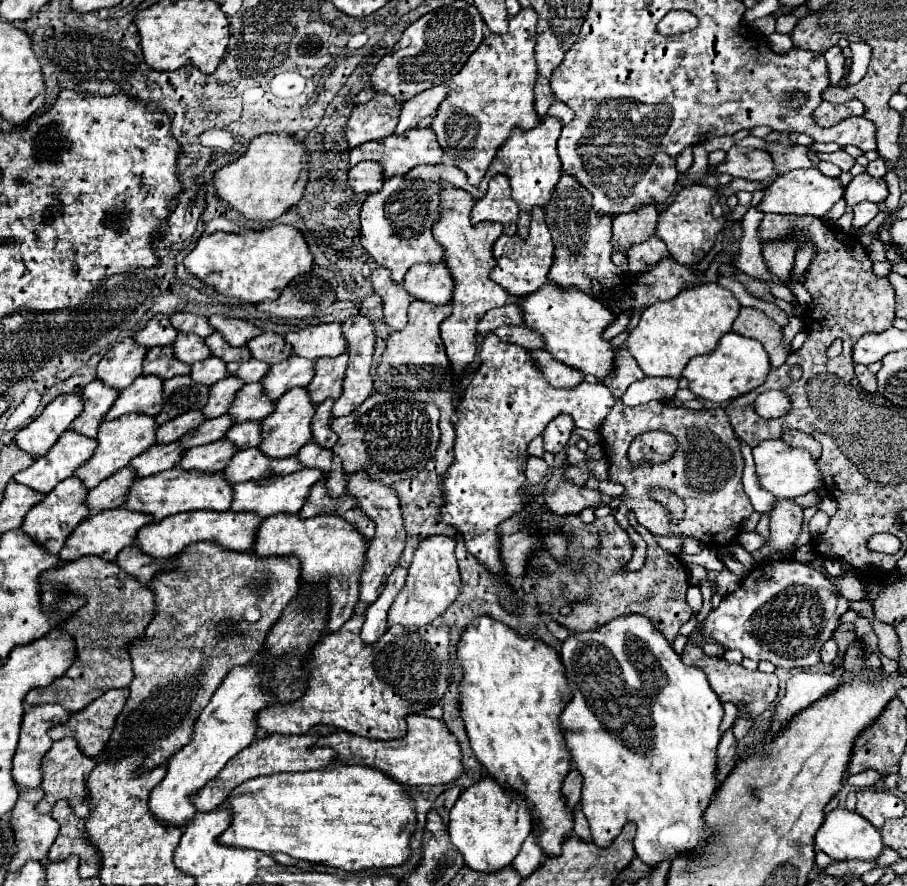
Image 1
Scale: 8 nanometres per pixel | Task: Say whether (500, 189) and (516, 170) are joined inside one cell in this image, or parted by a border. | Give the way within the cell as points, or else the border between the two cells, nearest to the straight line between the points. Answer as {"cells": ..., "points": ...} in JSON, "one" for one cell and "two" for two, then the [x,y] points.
{"cells":"two","points":[[490,181],[494,178],[494,175],[497,174],[504,174],[509,177],[512,196],[519,207],[520,216],[517,220],[517,224]]}

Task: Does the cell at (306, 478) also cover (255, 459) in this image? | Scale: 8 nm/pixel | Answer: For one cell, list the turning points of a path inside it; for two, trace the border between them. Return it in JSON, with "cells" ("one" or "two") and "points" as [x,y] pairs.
{"cells":"two","points":[[233,486],[236,485],[236,483],[243,483],[251,480],[255,481],[267,479],[268,477],[289,475],[290,473],[301,471],[303,468]]}

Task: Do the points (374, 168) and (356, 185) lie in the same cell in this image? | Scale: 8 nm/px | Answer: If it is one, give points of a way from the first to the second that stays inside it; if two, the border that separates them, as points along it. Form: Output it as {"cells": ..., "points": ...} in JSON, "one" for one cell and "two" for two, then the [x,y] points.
{"cells":"one","points":[[370,176]]}

